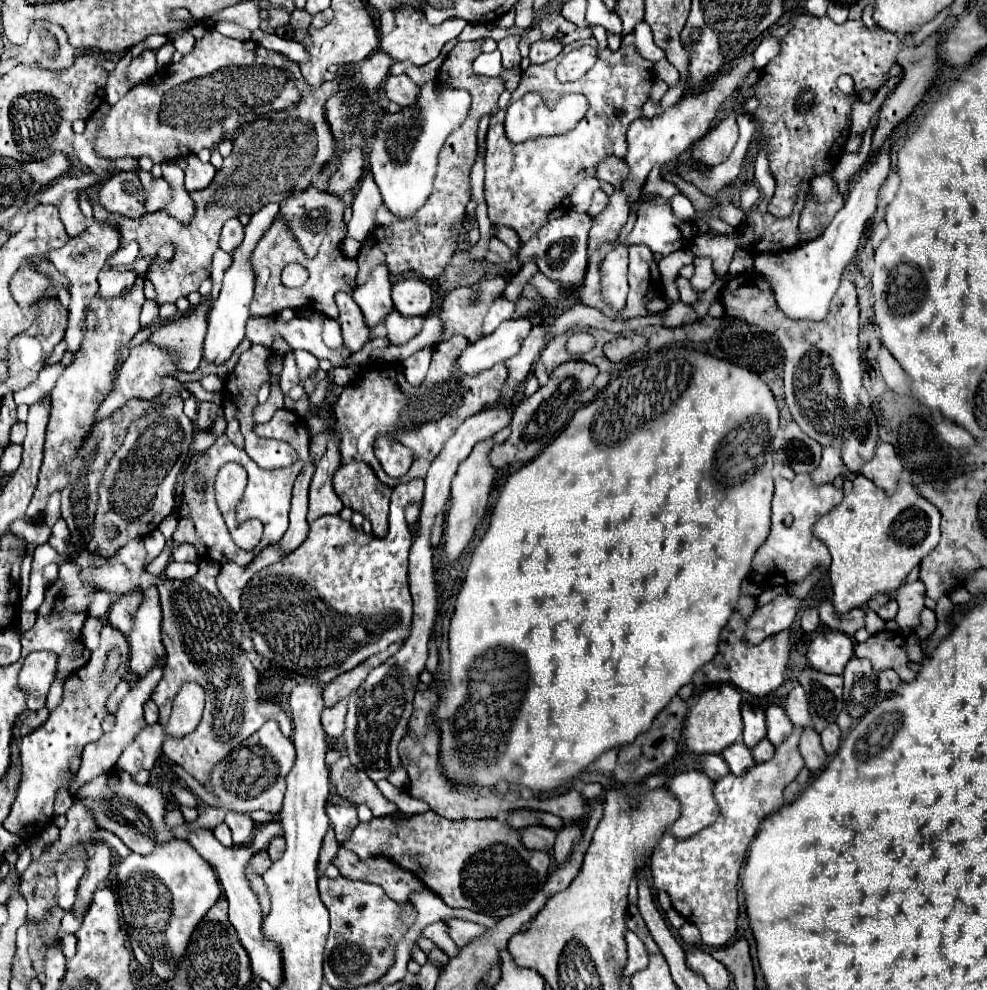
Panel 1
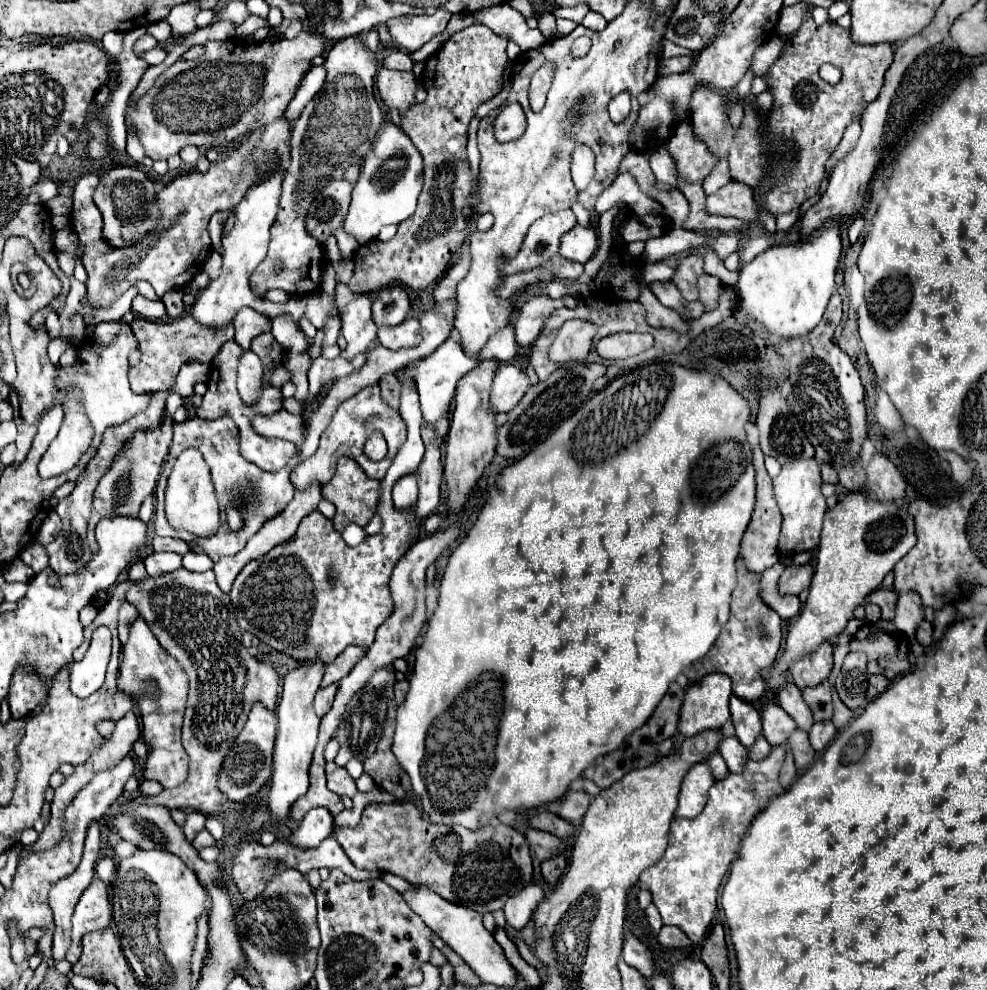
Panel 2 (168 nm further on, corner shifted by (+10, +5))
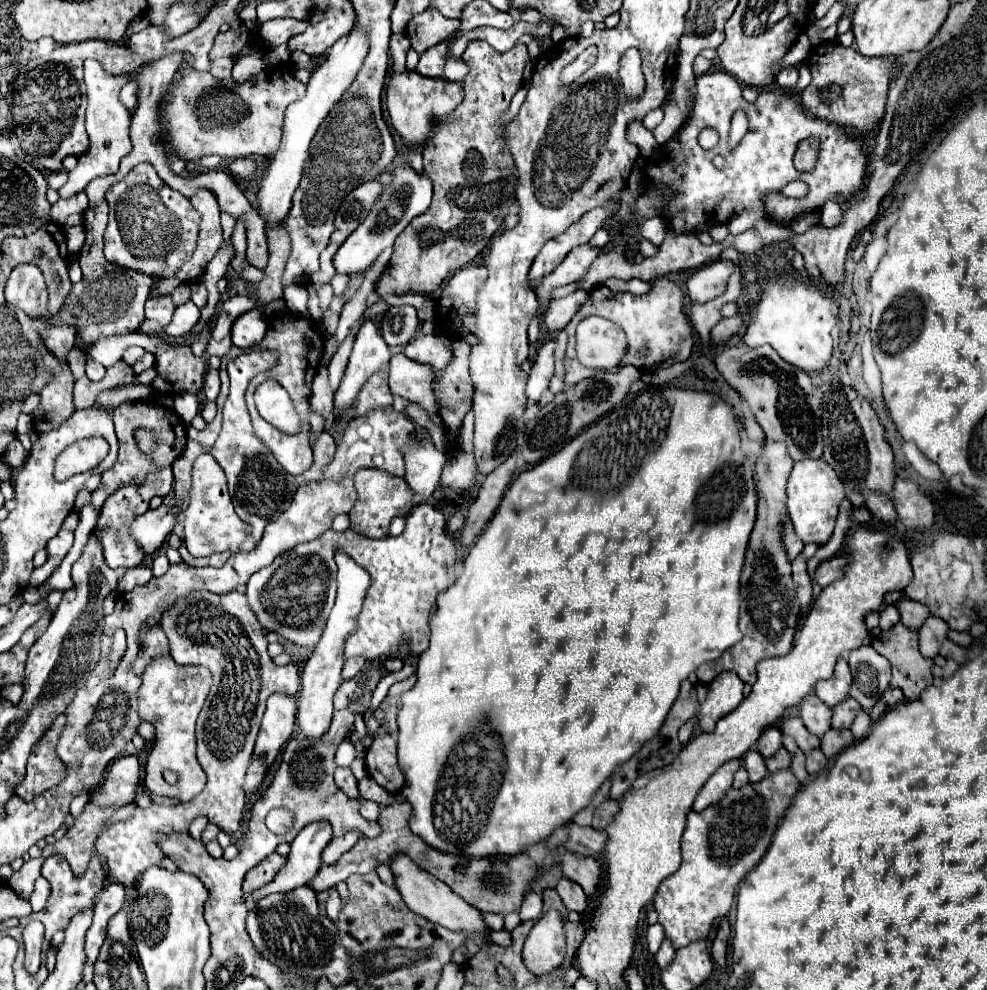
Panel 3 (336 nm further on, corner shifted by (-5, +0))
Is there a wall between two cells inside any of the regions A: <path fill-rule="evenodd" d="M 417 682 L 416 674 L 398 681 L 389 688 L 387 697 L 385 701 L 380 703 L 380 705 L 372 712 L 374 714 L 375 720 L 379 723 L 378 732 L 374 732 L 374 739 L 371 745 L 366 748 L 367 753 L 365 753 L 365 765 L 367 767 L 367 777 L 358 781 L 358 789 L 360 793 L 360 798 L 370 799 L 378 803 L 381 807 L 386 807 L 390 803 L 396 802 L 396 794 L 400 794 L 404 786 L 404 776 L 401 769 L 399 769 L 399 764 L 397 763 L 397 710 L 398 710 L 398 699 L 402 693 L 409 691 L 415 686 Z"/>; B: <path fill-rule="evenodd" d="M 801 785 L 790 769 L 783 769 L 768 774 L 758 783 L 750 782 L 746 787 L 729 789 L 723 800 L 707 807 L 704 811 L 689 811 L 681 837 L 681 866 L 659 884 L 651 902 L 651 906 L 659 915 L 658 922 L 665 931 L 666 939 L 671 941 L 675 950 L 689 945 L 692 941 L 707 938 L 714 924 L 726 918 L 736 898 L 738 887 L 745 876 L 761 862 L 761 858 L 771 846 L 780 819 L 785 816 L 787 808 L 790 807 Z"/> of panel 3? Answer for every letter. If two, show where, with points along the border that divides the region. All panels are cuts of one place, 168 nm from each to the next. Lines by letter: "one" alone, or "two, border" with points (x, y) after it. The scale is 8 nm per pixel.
A: two, border (368, 776), (387, 791), (395, 794)
B: one

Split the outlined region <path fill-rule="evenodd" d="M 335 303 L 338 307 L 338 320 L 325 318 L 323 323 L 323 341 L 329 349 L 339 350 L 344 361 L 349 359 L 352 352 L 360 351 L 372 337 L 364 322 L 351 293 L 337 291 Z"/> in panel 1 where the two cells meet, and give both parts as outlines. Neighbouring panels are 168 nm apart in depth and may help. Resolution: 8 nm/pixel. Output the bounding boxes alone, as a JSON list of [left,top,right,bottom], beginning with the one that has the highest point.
[[335,291,372,353],[323,318,351,361]]

